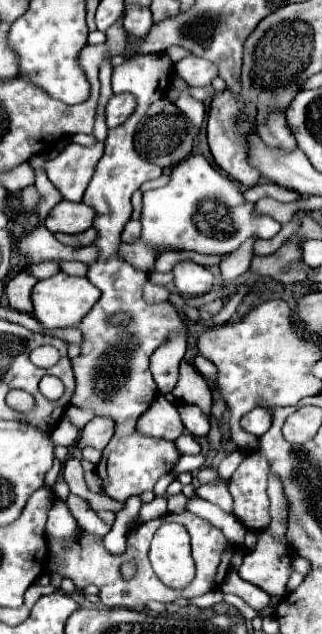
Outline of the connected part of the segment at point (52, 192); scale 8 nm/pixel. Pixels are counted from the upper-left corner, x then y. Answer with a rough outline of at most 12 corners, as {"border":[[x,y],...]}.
{"border":[[36,170],[40,224],[62,194],[42,170]]}

